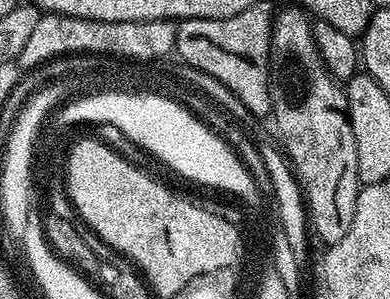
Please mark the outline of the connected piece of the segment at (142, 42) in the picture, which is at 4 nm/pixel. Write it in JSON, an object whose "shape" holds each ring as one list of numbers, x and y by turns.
{"shape":[[49,16,44,23,30,33,30,39,22,50,18,61,24,70,39,68,45,61,53,60,65,51,68,54,80,50,84,54,95,54,101,58,115,52,128,53,140,57,143,62,162,60,173,55,176,47,176,24,171,20,147,20,146,22,102,22,78,18,64,20,63,17]]}

